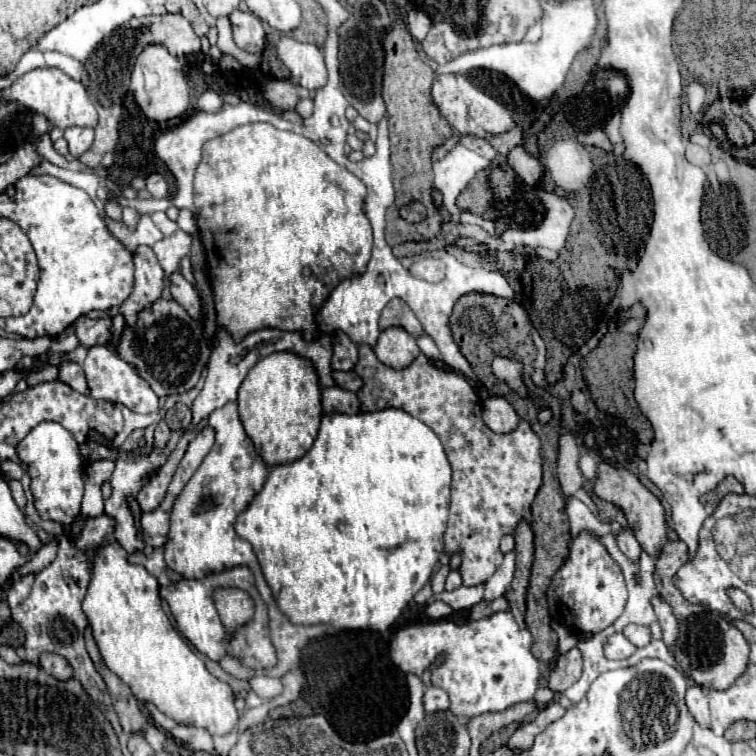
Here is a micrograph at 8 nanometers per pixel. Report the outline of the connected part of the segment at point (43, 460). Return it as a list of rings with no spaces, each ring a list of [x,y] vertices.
[[[40,422],[36,428],[32,428],[32,432],[28,432],[28,436],[16,446],[16,450],[20,460],[28,464],[34,504],[40,516],[60,522],[70,532],[70,538],[76,538],[76,532],[80,532],[86,522],[80,516],[86,462],[78,452],[78,442],[74,440],[74,436],[58,422]]]

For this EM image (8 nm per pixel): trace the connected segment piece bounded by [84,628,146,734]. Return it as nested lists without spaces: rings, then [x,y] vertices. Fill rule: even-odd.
[[[90,628],[84,632],[86,636],[86,648],[88,648],[88,654],[96,666],[96,670],[102,674],[104,682],[106,682],[106,688],[108,688],[108,694],[112,698],[112,706],[120,718],[120,724],[124,728],[126,734],[136,734],[136,732],[142,732],[144,726],[146,726],[146,718],[140,714],[140,708],[138,708],[138,702],[134,698],[134,694],[130,692],[130,688],[104,664],[100,652],[98,652],[98,646],[92,638],[92,632]]]

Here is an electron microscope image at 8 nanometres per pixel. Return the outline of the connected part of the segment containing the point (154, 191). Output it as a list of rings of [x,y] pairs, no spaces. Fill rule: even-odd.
[[[150,174],[146,178],[146,190],[152,194],[152,198],[166,198],[168,196],[168,184],[160,174]]]

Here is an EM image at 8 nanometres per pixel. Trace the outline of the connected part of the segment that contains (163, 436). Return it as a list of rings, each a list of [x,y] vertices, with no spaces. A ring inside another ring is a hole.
[[[160,422],[156,426],[156,430],[154,430],[154,446],[156,448],[164,448],[166,442],[168,442],[168,438],[170,438],[170,428],[166,426],[166,422]]]

